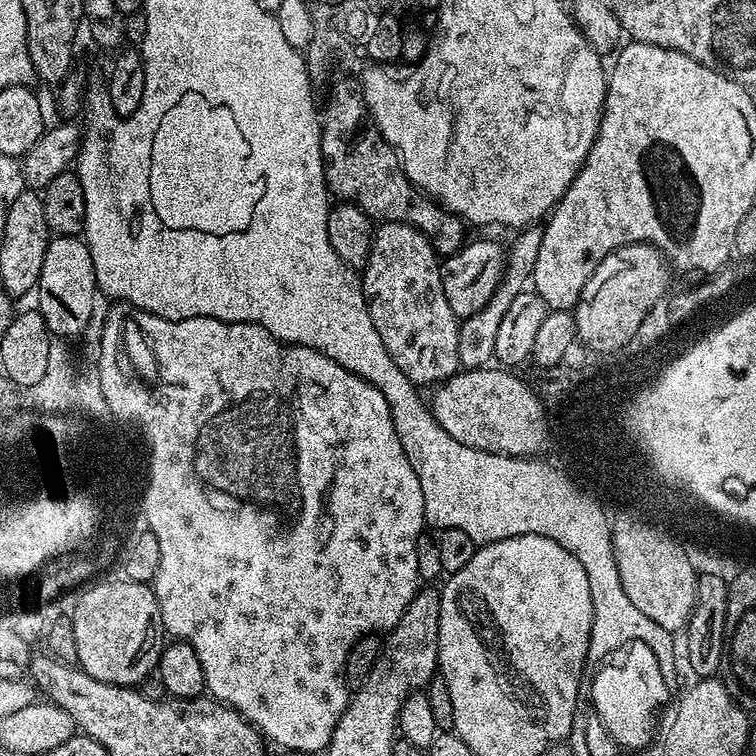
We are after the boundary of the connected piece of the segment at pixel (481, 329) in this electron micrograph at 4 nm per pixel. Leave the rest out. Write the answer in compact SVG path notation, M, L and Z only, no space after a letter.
M529 226L519 229L512 240L512 245L506 248L506 267L501 275L499 284L496 285L492 300L478 314L463 317L459 321L460 333L458 334L458 358L461 369L483 368L491 365L495 357L495 343L497 341L498 326L505 317L510 302L518 294L529 287L530 277L534 270L534 262L538 262L538 246L542 246L543 227Z

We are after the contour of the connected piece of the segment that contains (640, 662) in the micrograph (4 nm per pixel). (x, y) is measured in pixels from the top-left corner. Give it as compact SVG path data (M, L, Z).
M630 642L612 652L612 657L596 669L589 685L595 708L602 714L608 736L621 748L636 750L649 747L655 737L658 715L670 700L669 681L662 677L658 658L650 646L642 642Z

